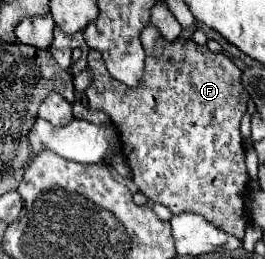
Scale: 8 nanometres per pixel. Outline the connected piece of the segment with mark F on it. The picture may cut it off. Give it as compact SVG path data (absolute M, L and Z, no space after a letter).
M153 25L143 29L143 49L147 53L145 75L139 87L131 89L121 81L115 81L99 55L99 51L89 51L87 71L93 83L87 87L85 95L89 99L89 109L103 109L119 135L121 149L131 167L131 177L139 191L153 203L169 207L173 215L179 213L199 213L215 227L243 239L245 227L249 225L247 215L247 167L245 167L245 147L239 133L241 117L245 115L249 93L241 85L241 71L223 53L211 53L207 47L197 45L191 39L177 39L173 43L163 41Z

